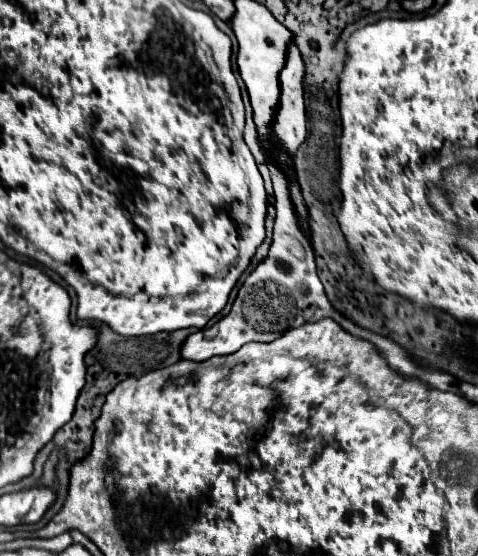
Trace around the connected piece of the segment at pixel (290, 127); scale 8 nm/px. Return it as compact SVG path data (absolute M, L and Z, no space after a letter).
M293 40L287 44L287 66L283 66L283 72L279 72L279 112L275 112L275 136L279 136L279 144L291 152L291 160L295 158L295 152L299 144L305 140L307 128L305 128L305 102L303 102L303 80L305 80L305 62L303 56Z

